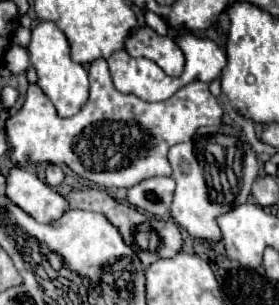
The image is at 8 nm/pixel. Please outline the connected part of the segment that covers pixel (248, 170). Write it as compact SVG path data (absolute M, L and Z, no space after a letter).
M244 142L243 175L239 185L239 191L235 198L235 205L244 204L251 192L252 184L257 178L260 166L256 154L252 152L250 144Z

